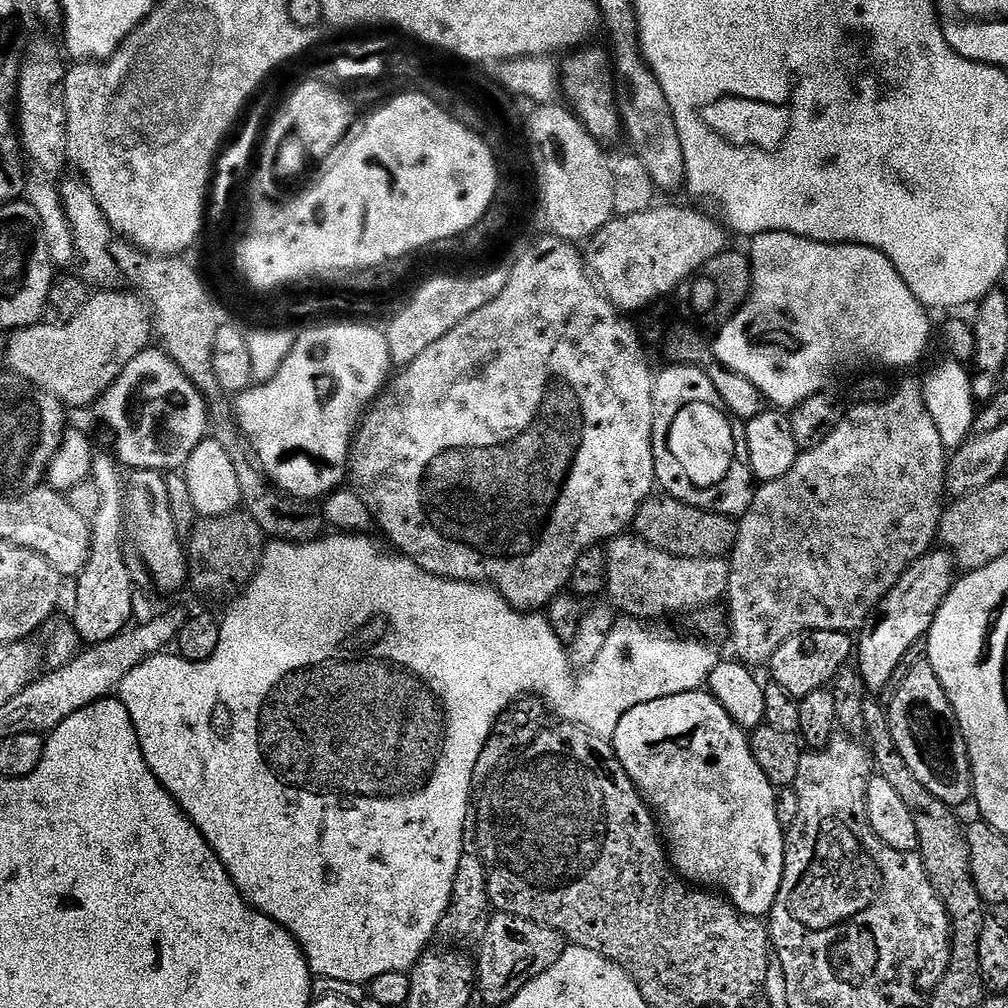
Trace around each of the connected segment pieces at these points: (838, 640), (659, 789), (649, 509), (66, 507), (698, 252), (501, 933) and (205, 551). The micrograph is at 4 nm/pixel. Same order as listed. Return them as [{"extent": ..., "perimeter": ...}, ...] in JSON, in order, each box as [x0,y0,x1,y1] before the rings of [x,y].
[{"extent":[770,632,854,698],"perimeter":[[[806,632],[802,636],[795,636],[778,650],[774,650],[770,661],[772,668],[771,683],[777,684],[786,694],[801,698],[820,689],[827,689],[840,668],[849,663],[854,656],[854,640],[846,632]]]},{"extent":[614,690,785,917],"perimeter":[[[701,690],[674,694],[670,698],[658,698],[654,702],[642,702],[642,706],[634,706],[634,710],[630,710],[624,715],[622,722],[618,722],[614,747],[616,757],[622,762],[626,774],[635,784],[636,791],[644,797],[645,804],[658,817],[658,828],[662,833],[662,840],[666,845],[666,855],[673,869],[687,883],[723,894],[740,911],[741,916],[767,917],[778,898],[779,887],[782,886],[785,830],[778,824],[775,809],[777,789],[773,788],[772,783],[766,778],[766,774],[762,774],[762,766],[758,766],[758,762],[754,762],[749,733],[732,721],[730,714],[726,714],[726,710],[722,710],[722,706],[715,700],[711,692]]]},{"extent":[634,494,736,558],"perimeter":[[[653,494],[638,510],[634,521],[635,535],[658,550],[682,558],[727,557],[736,544],[735,519],[720,516],[717,512],[707,512],[694,506],[686,506],[667,494]]]},{"extent":[12,488,92,578],"perimeter":[[[33,488],[13,503],[16,505],[12,508],[12,524],[16,527],[17,541],[36,549],[39,556],[54,566],[60,577],[75,578],[90,558],[92,529],[86,516],[68,500],[71,499],[67,495],[55,492],[53,488]]]},{"extent":[586,206,729,313],"perimeter":[[[653,206],[642,214],[616,216],[598,234],[586,244],[586,264],[591,275],[598,281],[608,301],[621,313],[643,313],[649,306],[655,305],[656,300],[677,291],[684,281],[695,276],[715,256],[720,255],[729,247],[724,237],[725,229],[719,223],[715,224],[708,216],[695,212],[692,208],[660,208]]]},{"extent":[475,914,566,1006],"perimeter":[[[496,914],[491,917],[488,932],[478,944],[480,961],[475,961],[478,996],[488,1004],[503,1006],[522,990],[538,974],[546,974],[554,962],[563,954],[566,941],[560,933],[546,924],[535,924],[532,920],[523,920],[517,916]]]},{"extent":[186,514,266,596],"perimeter":[[[245,514],[219,516],[218,518],[197,519],[192,535],[187,537],[186,549],[188,558],[188,579],[190,588],[200,596],[228,596],[247,588],[256,571],[260,568],[260,560],[264,557],[266,537],[254,518]]]}]

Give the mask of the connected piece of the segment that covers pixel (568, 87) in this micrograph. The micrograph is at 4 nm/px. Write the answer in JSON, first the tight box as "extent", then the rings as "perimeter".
{"extent":[559,48,624,146],"perimeter":[[[587,48],[573,51],[569,55],[572,57],[564,65],[559,65],[559,91],[567,107],[575,112],[588,133],[599,140],[601,145],[609,146],[616,139],[621,139],[624,130],[624,123],[620,121],[620,107],[616,101],[614,60],[607,51],[604,53],[600,48]]]}

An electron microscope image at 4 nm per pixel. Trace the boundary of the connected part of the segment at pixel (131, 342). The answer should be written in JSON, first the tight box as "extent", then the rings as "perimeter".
{"extent":[8,290,150,409],"perimeter":[[[104,290],[89,295],[82,314],[70,322],[41,322],[13,331],[9,336],[12,336],[8,340],[11,375],[41,388],[69,409],[91,409],[129,362],[149,347],[150,316],[135,295],[124,290]]]}

